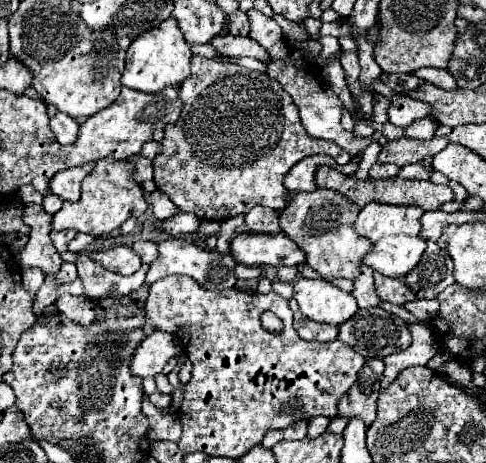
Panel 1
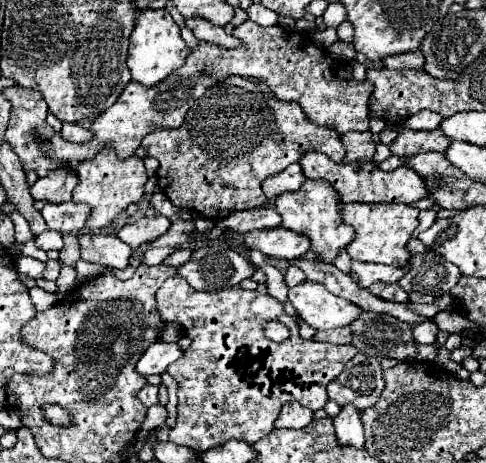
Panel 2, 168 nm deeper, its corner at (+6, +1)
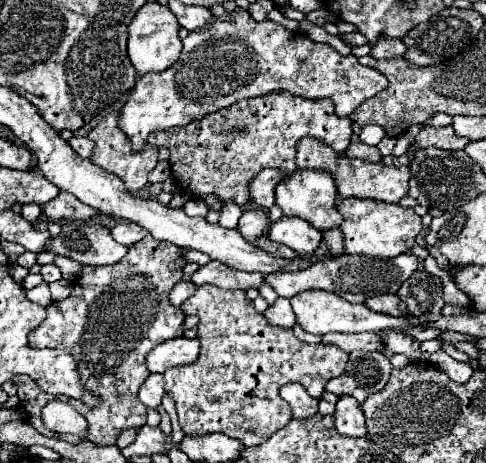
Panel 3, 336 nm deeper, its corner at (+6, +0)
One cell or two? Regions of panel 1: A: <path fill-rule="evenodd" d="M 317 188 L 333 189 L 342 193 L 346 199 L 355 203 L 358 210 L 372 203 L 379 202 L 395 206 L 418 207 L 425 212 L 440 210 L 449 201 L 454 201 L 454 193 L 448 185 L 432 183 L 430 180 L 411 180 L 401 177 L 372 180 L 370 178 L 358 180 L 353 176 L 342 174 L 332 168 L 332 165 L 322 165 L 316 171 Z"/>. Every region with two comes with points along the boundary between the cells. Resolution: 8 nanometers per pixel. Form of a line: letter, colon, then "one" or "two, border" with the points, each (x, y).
A: one

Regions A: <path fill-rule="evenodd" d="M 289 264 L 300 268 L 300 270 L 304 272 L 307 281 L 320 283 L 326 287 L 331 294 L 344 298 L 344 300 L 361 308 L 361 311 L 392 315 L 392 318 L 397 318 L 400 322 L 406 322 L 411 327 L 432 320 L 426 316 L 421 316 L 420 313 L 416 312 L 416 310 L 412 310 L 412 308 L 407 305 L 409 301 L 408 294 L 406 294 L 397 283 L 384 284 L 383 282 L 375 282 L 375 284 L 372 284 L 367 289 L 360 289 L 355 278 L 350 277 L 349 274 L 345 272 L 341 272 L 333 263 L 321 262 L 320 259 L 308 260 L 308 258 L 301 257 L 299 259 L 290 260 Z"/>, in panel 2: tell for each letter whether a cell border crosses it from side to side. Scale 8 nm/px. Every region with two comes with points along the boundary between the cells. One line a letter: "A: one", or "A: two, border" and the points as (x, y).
A: two, border (366, 289), (373, 295), (382, 297), (385, 300), (406, 303)

